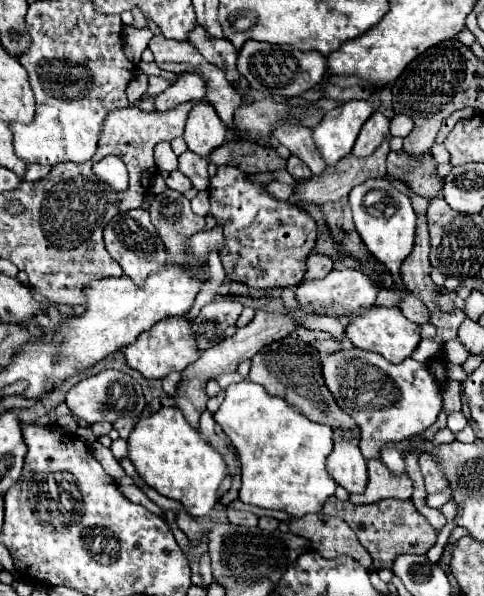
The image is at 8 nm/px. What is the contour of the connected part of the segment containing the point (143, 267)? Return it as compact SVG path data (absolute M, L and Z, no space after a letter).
M137 208L137 210L127 210L127 212L115 214L111 218L111 222L105 226L103 238L105 238L107 252L121 264L123 272L139 286L151 272L157 272L159 266L167 262L167 248L163 246L155 226L151 224L147 210Z

